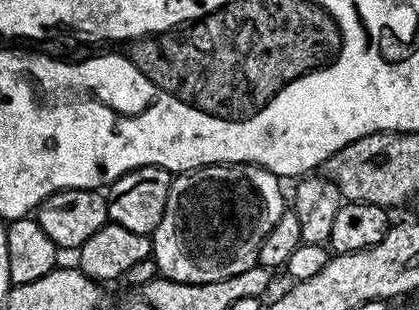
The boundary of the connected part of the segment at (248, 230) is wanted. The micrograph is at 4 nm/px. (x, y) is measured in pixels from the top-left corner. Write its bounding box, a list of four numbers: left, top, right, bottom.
[151,164,287,284]

